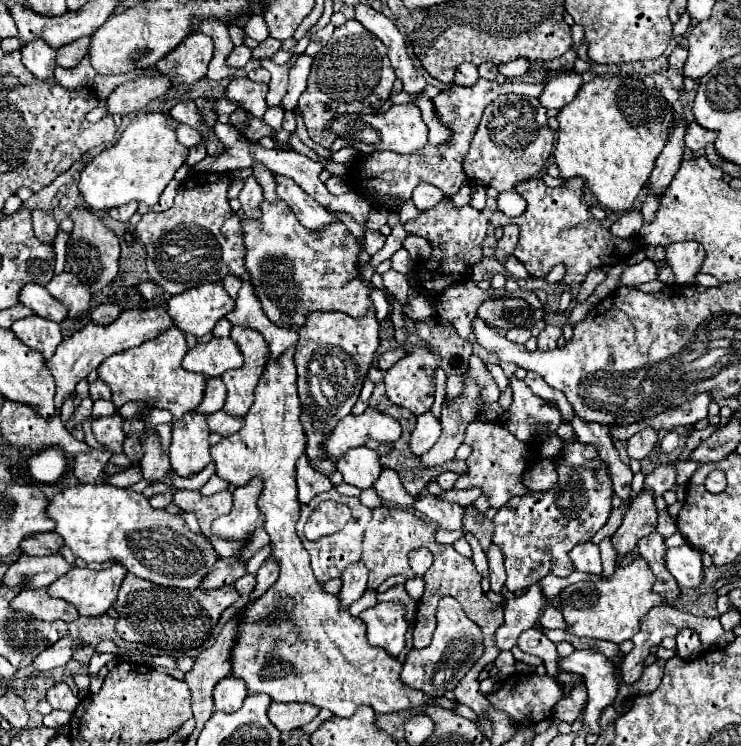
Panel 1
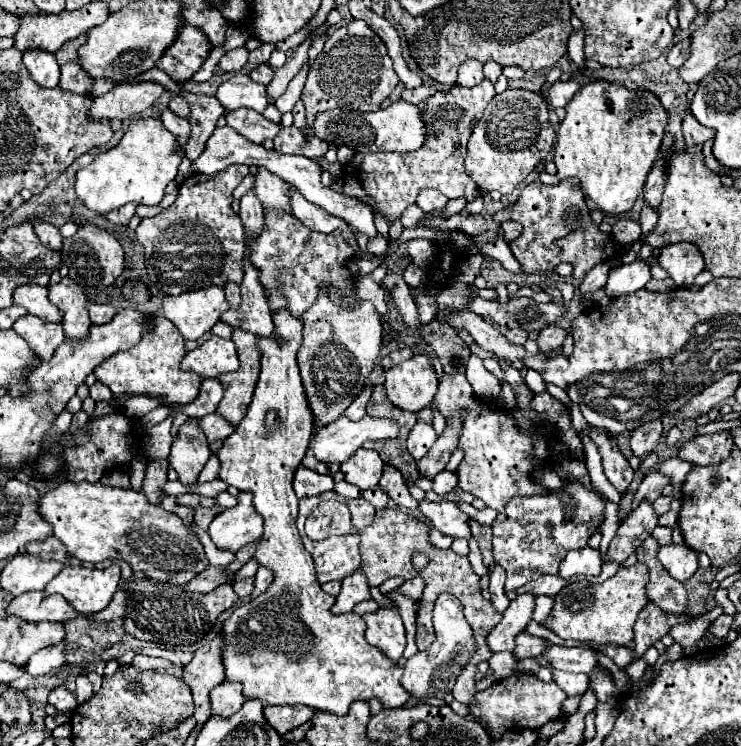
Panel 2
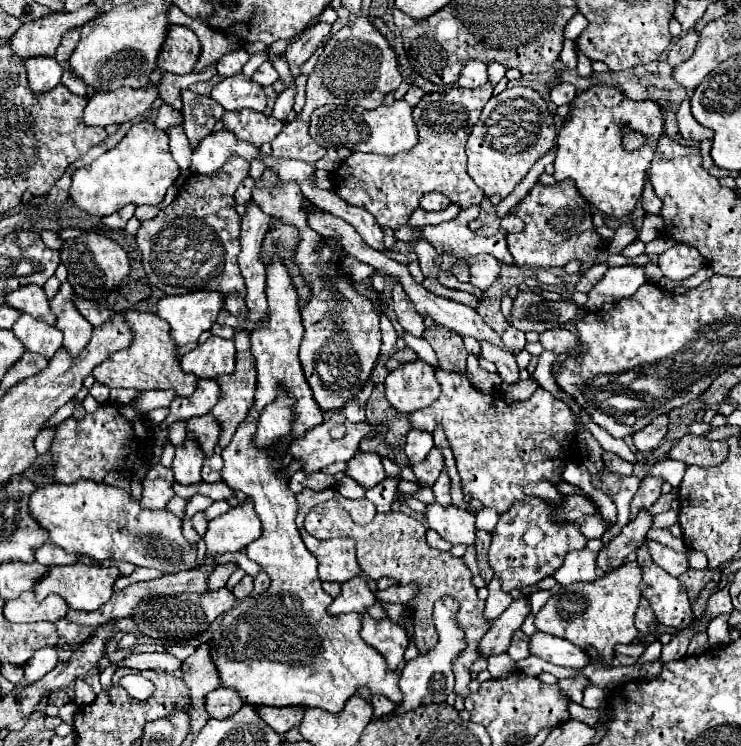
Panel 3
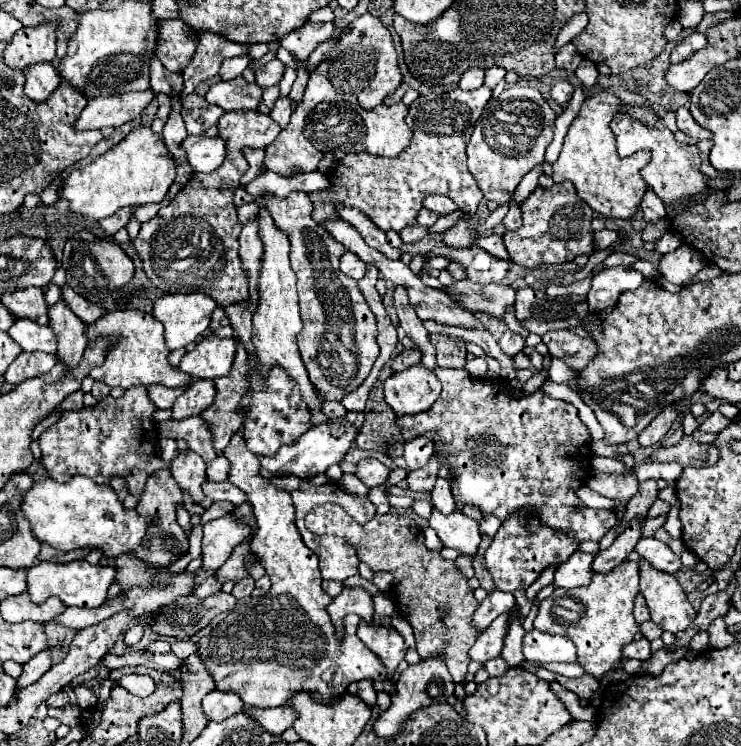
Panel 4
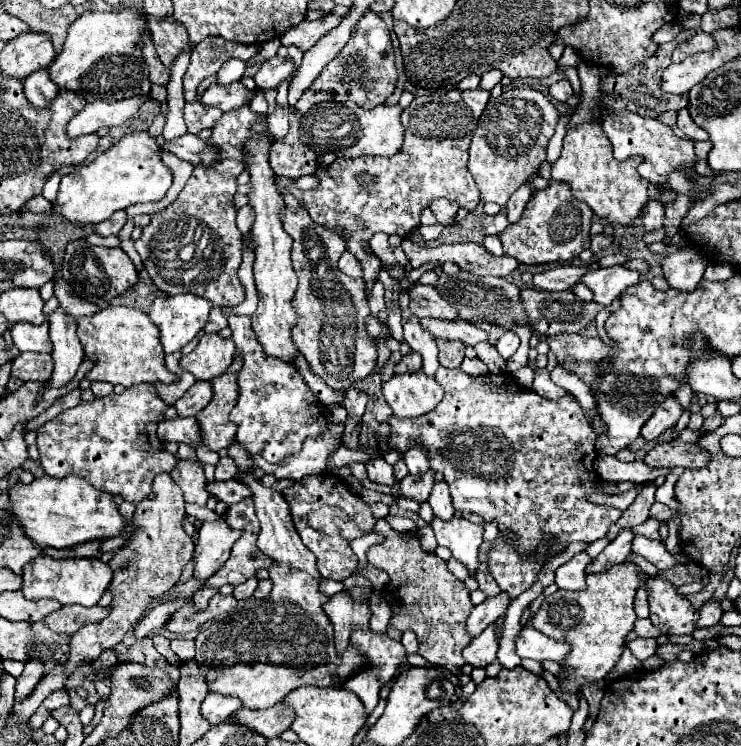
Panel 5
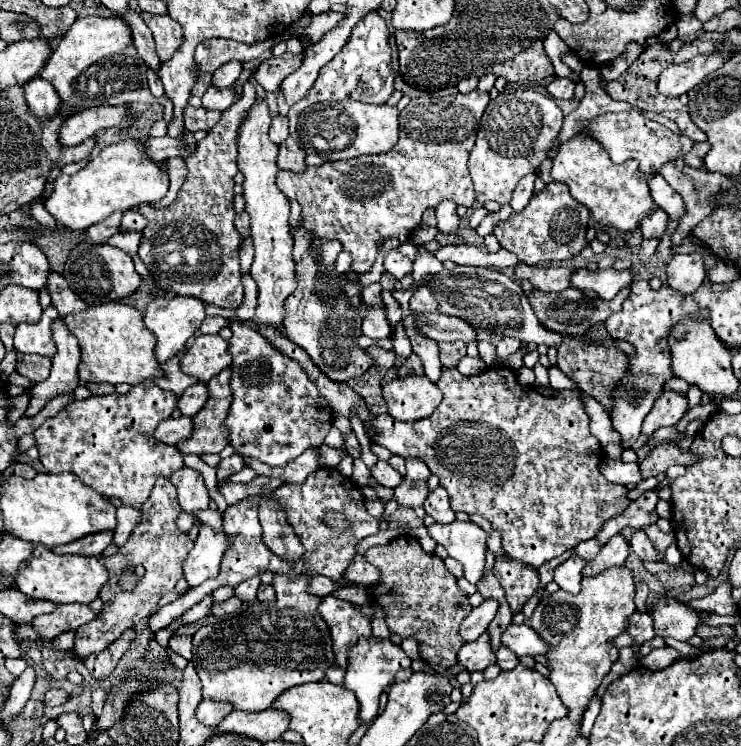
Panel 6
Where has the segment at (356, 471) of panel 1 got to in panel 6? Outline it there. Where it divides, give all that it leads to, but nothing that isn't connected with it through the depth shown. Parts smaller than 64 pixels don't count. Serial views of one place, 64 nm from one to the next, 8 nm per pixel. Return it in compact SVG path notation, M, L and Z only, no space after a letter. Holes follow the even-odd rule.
M378 460L378 464L372 468L372 476L376 478L378 484L386 486L386 488L396 488L400 484L400 480L404 480L402 474L398 474L388 462Z

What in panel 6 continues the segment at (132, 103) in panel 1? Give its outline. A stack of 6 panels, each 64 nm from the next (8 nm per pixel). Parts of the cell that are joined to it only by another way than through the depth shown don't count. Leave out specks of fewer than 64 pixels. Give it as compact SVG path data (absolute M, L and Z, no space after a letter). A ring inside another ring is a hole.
M98 106L98 108L88 108L88 110L82 110L82 112L70 114L62 122L62 128L60 128L60 138L58 138L60 146L78 146L86 138L92 138L96 134L96 130L118 126L122 122L122 118L126 116L126 110L128 110L128 106Z

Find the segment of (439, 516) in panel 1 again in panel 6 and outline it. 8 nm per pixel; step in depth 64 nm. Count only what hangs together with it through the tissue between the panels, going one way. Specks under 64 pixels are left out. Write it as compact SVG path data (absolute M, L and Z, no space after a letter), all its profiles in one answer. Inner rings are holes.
M458 520L452 524L436 522L428 528L428 534L464 566L464 576L470 584L478 584L484 578L488 534L480 526Z

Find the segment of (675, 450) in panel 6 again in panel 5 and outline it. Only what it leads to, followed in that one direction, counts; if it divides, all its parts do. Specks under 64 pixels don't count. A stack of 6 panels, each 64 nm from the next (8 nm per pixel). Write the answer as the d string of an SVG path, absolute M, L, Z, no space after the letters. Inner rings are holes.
M680 440L658 442L644 458L644 464L650 468L702 468L708 464L708 452L696 444L686 444Z

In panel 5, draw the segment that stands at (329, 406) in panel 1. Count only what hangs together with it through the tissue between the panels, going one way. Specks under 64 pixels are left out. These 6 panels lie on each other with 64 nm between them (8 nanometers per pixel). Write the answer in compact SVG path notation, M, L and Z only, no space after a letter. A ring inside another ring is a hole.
M286 208L284 230L292 236L292 262L298 274L298 290L292 300L298 322L292 328L292 340L304 354L312 370L334 390L348 390L358 378L368 376L376 366L376 346L364 330L366 316L370 314L366 304L364 278L348 278L338 270L338 258L344 252L344 240L336 232L312 224L306 208L298 212Z

